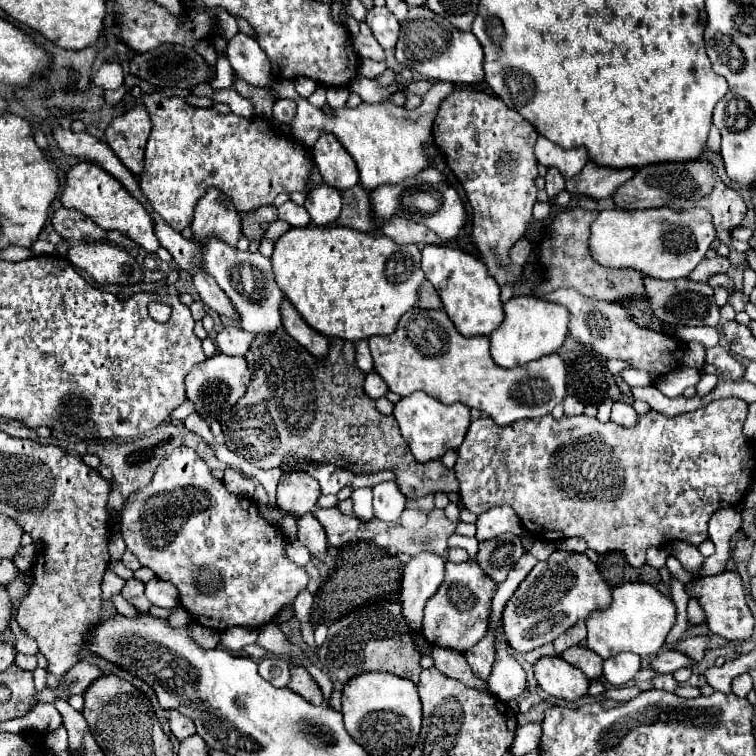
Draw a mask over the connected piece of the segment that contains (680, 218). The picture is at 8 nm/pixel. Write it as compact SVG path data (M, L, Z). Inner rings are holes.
M643 209L643 211L601 211L591 223L591 257L611 269L635 269L645 277L679 279L689 275L709 251L717 231L707 209Z

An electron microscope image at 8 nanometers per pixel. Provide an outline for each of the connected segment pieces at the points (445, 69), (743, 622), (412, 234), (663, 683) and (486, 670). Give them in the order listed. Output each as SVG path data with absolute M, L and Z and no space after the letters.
M409 7L407 19L401 23L397 41L397 61L429 81L449 81L475 85L483 81L483 49L473 33L455 29L447 19L423 7Z
M725 571L721 575L715 577L705 577L693 583L685 585L685 591L689 597L695 597L707 617L707 627L711 633L723 637L723 639L737 639L737 641L745 641L751 637L755 621L751 617L751 611L745 603L745 591L741 585L741 577L737 575L737 571Z
M391 217L391 221L387 221L381 227L381 233L391 237L395 243L405 245L405 243L439 243L445 245L445 241L439 241L439 237L435 237L435 233L431 233L431 229L427 229L421 223L413 223L405 217Z
M655 675L651 679L651 687L661 691L673 691L677 687L677 681L673 679L673 675Z
M487 633L477 645L473 645L471 649L467 649L463 655L471 667L471 671L479 677L479 679L487 679L491 673L491 667L495 663L495 647L493 647L495 635Z

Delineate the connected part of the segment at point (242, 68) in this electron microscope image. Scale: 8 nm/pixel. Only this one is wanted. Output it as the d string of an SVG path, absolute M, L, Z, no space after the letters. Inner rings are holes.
M237 33L233 39L229 39L227 57L239 79L255 87L271 85L273 75L271 75L269 57L253 37L245 33Z

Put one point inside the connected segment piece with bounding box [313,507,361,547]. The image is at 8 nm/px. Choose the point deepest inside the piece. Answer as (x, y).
(339, 528)

